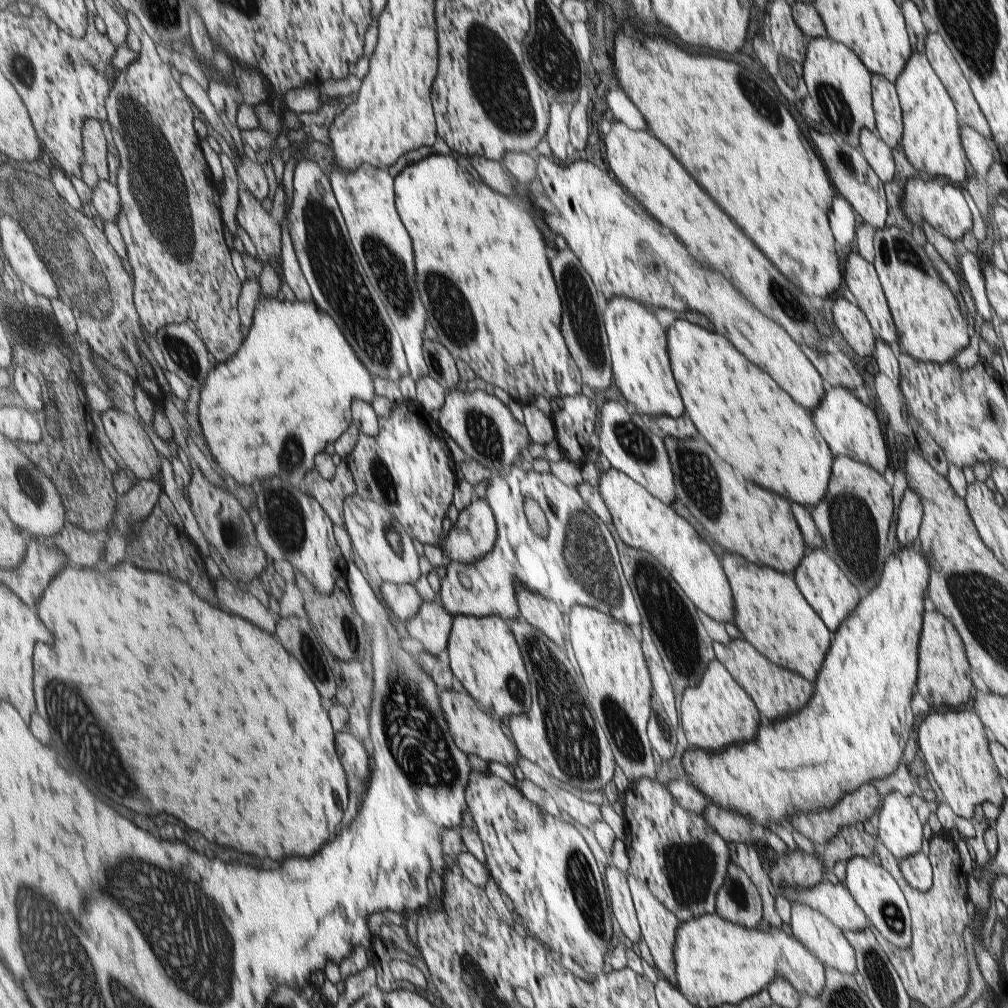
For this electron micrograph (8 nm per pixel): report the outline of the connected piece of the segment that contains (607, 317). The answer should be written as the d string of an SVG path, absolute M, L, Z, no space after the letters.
M613 297L605 301L602 312L603 328L608 340L613 384L644 417L665 415L676 419L683 415L679 393L669 370L669 357L665 350L665 332L655 316L645 310L637 300Z

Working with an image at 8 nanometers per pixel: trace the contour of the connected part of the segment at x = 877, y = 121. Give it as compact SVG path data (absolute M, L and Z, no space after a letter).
M875 73L870 74L870 87L875 131L890 149L895 148L902 137L902 110L895 87Z

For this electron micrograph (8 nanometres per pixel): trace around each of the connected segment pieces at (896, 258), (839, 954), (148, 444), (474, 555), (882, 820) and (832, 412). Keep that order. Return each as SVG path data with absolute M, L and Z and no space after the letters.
M896 227L874 229L874 261L890 315L893 318L901 352L924 363L945 364L967 346L967 330L959 314L956 298L939 278L924 248Z
M797 901L790 902L791 916L789 933L792 934L825 968L831 967L843 974L855 974L856 960L853 949L849 946L847 939L828 918L820 912L809 908Z
M120 409L101 414L101 419L116 452L138 480L161 481L161 455L141 421Z
M482 490L476 492L474 498L459 514L457 522L448 531L443 540L443 554L449 558L450 563L458 562L464 565L475 565L477 561L485 559L494 551L498 541L498 521L494 510Z
M899 791L887 793L879 810L876 840L897 859L921 852L921 827L915 809Z
M828 387L817 408L813 409L811 420L836 457L841 455L858 460L879 473L887 468L887 452L875 414L857 398L853 398L846 388Z

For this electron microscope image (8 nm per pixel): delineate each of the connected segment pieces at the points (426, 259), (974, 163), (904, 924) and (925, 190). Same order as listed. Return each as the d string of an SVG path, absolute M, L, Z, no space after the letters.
M432 155L409 165L396 176L396 194L398 213L411 238L415 238L419 292L423 304L429 308L428 321L438 332L438 341L455 360L467 362L476 376L500 387L521 406L533 405L537 396L563 400L578 395L581 390L579 369L562 333L562 296L559 296L545 252L545 238L533 216L513 204L509 197L495 194L487 183L467 172L457 156L451 155Z
M965 125L961 130L961 137L963 150L966 151L967 160L971 163L973 174L979 180L984 180L985 174L993 162L993 156L985 142L985 137Z
M850 858L846 862L845 868L845 888L863 911L872 928L895 948L907 948L911 944L910 914L903 893L893 877L881 865L875 865L871 858Z
M921 175L911 177L911 180L907 180L905 194L901 197L901 210L912 224L921 227L925 222L948 239L961 239L965 232L971 230L971 215L967 203L957 186L949 182L929 180Z

